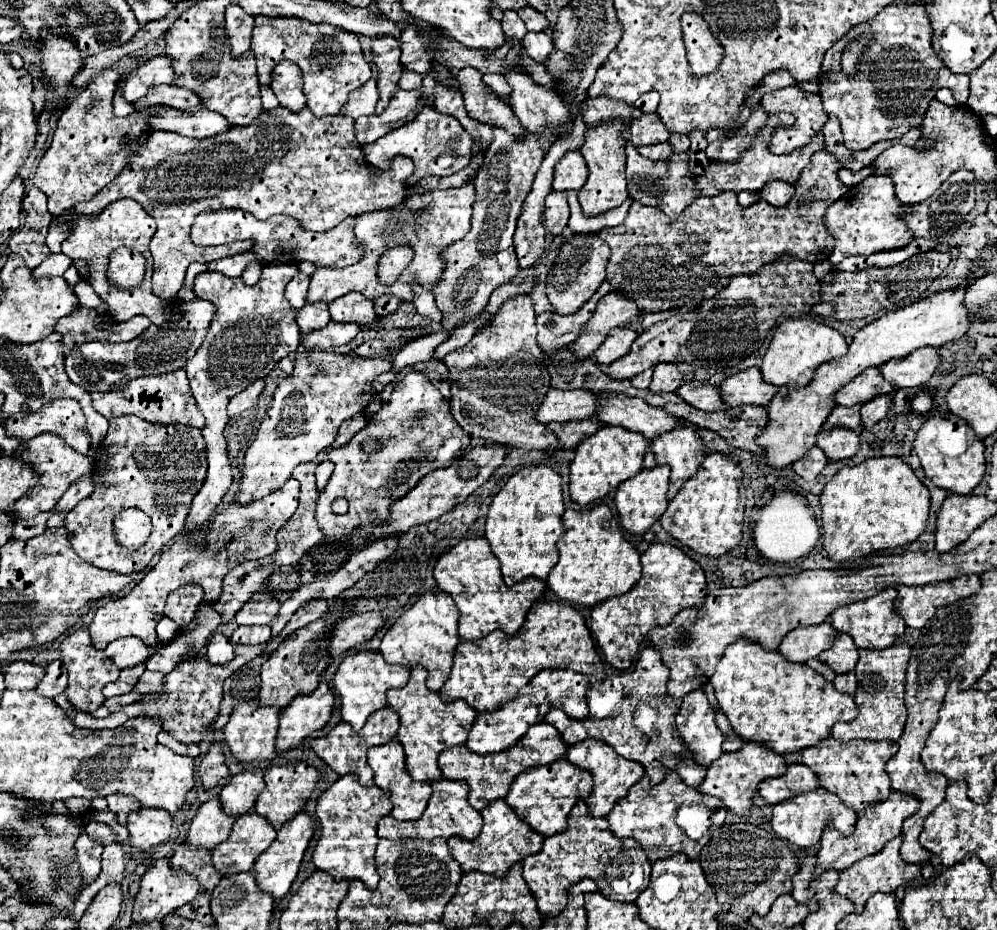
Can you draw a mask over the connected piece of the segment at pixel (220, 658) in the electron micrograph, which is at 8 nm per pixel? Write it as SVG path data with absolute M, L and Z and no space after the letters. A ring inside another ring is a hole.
M215 632L207 644L207 660L211 664L227 664L233 660L233 646L229 638L221 632Z

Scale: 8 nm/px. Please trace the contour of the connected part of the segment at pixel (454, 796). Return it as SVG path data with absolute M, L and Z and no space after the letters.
M437 780L431 784L433 794L429 798L429 806L423 812L423 816L415 822L397 822L393 816L385 816L379 820L377 834L379 838L389 838L389 840L403 840L403 838L421 838L421 840L433 840L437 836L441 838L451 838L459 836L463 840L475 840L481 832L481 814L473 810L467 802L467 782L461 780Z

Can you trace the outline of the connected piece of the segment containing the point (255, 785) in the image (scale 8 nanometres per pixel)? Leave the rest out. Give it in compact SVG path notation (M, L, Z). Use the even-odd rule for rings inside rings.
M243 770L227 780L227 784L221 788L221 802L227 814L241 816L249 810L253 810L257 796L263 792L263 770Z

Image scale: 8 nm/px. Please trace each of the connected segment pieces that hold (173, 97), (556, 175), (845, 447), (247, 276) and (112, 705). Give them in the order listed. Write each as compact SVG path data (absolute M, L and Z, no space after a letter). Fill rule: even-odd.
M155 86L147 92L147 96L143 96L143 100L137 100L133 106L135 110L143 110L149 106L171 106L177 110L193 110L197 106L201 106L199 96L195 96L193 92L185 90L185 88L177 88L177 86Z
M579 150L567 152L553 172L553 190L581 190L587 180L587 164Z
M849 428L823 430L817 436L817 446L829 460L845 460L855 456L855 452L859 450L859 436Z
M255 262L255 264L249 264L247 269L242 274L242 278L244 278L244 282L247 285L253 285L257 280L259 280L259 276L261 276L261 264L259 262Z
M132 690L128 694L109 698L109 700L105 700L103 704L105 704L105 708L107 708L109 712L117 712L117 710L123 708L124 706L139 701L139 698L141 698L141 694L137 694L135 690Z

